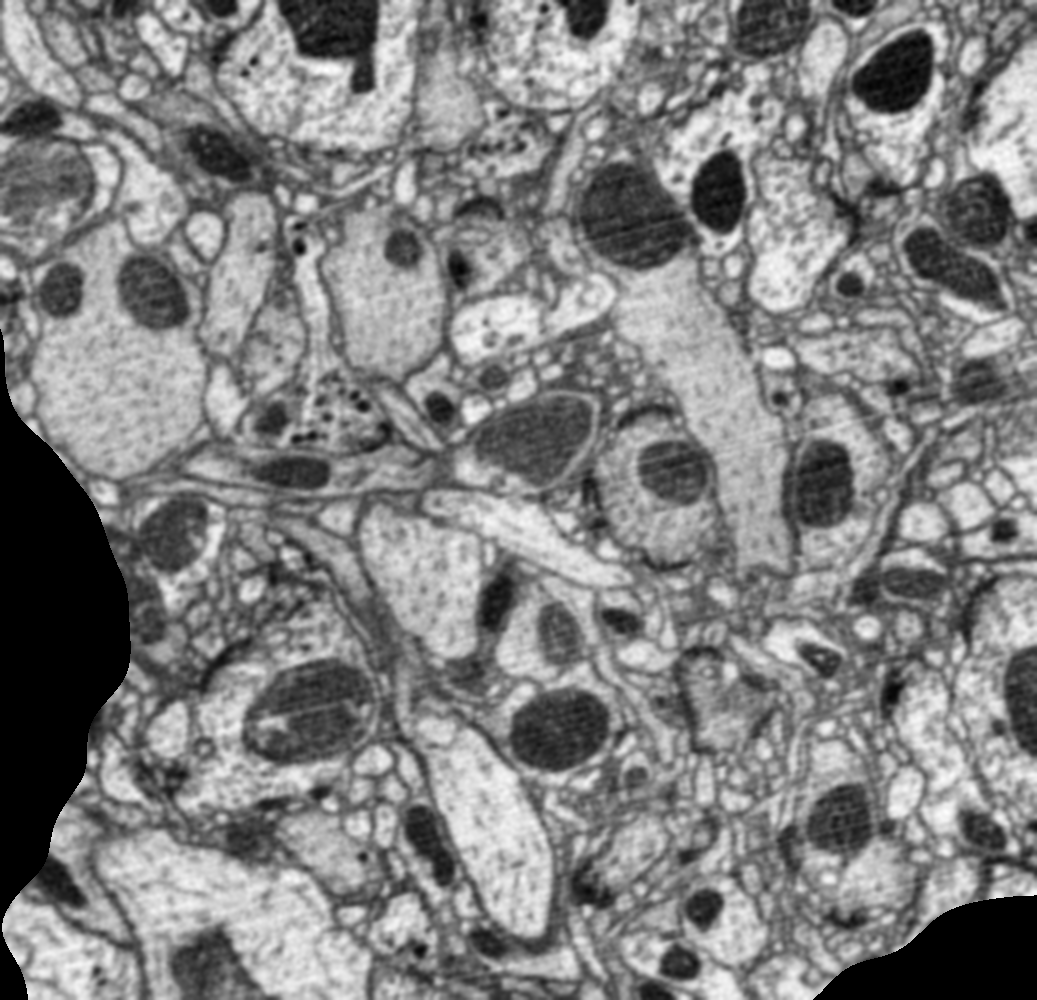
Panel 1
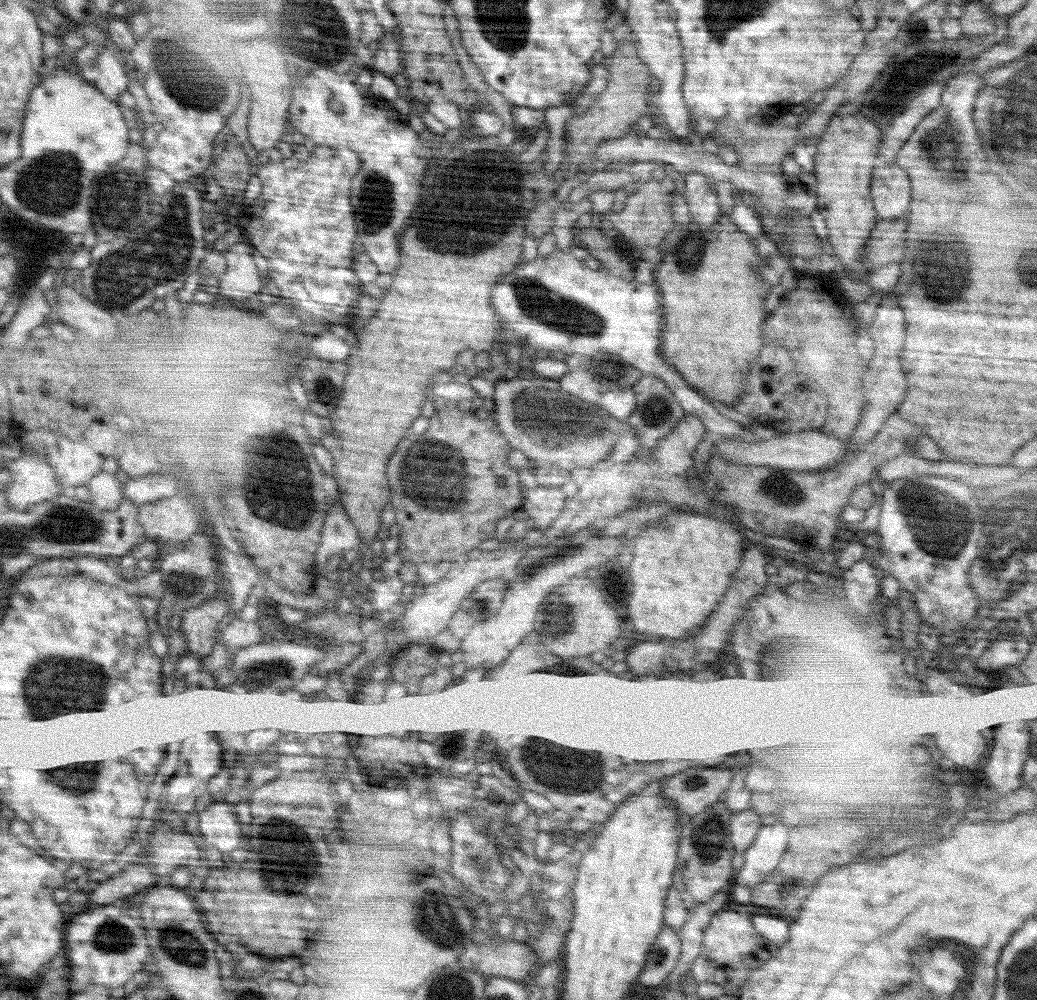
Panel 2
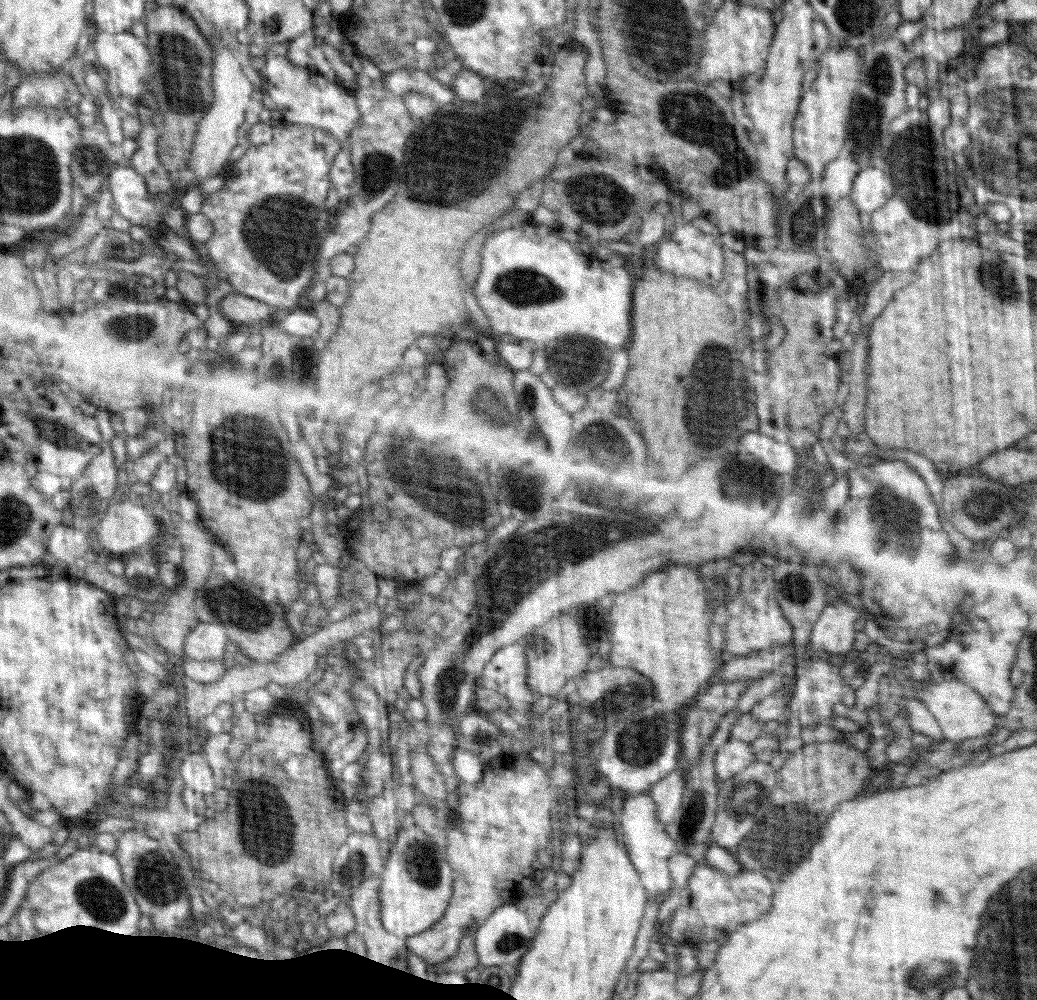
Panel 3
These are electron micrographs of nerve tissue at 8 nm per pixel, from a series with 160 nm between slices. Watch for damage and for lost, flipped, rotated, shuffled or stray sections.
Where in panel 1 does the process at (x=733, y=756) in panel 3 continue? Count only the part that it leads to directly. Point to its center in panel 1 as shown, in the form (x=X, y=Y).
(x=384, y=816)

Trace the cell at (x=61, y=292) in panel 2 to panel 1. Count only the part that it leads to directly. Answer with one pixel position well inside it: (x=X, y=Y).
(x=994, y=338)

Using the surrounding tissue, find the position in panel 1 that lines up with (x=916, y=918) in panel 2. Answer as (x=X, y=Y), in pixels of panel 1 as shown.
(x=214, y=909)

